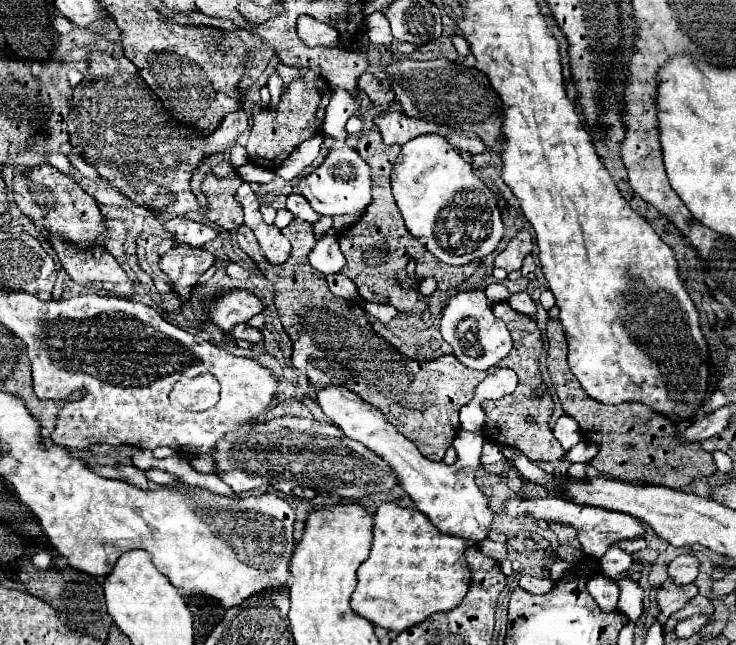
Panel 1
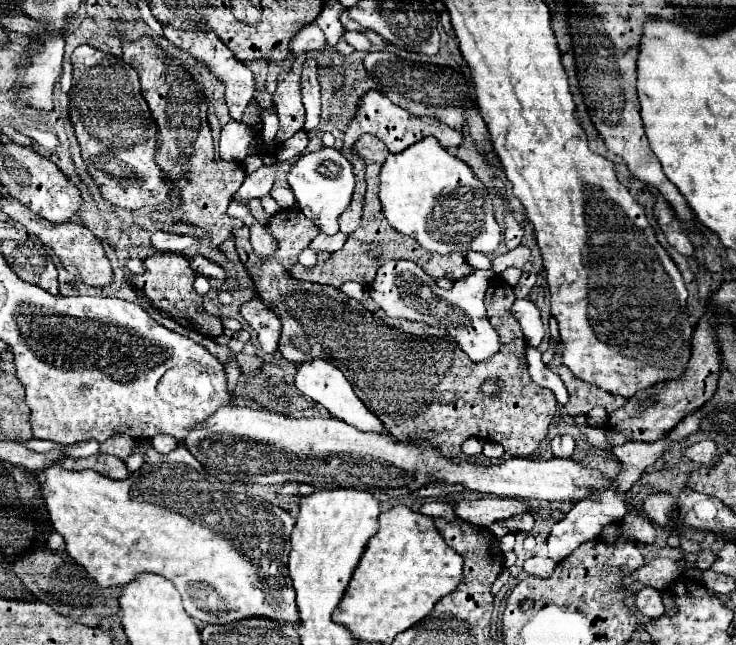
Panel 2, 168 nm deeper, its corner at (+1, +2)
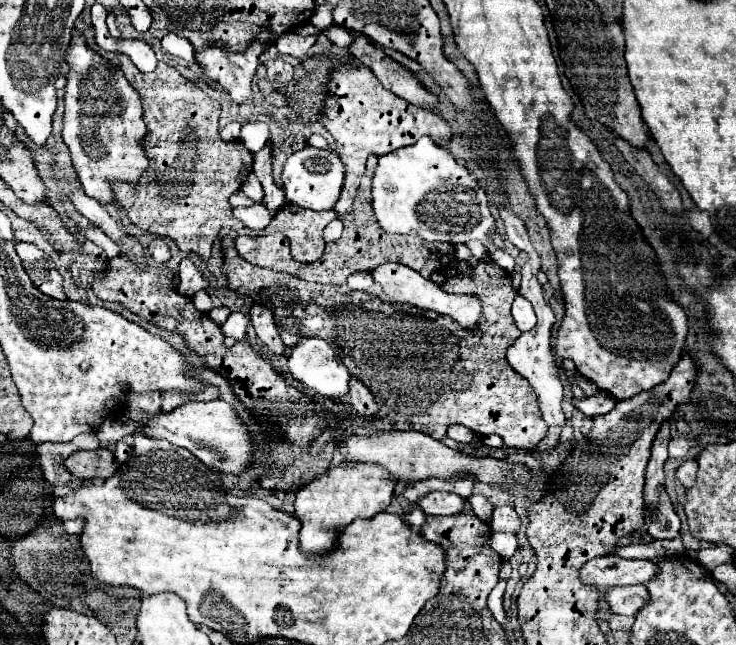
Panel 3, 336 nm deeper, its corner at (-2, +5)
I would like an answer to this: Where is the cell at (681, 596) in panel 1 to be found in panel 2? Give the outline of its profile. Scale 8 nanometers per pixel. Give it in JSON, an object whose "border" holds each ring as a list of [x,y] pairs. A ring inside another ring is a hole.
{"border":[[[644,586],[636,594],[636,608],[646,616],[646,618],[660,618],[664,614],[664,604],[662,604],[662,594],[660,590],[652,590],[650,586]]]}

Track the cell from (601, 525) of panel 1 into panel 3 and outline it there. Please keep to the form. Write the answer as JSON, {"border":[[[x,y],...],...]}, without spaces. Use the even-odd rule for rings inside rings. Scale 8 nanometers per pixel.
{"border":[[[429,493],[417,499],[417,507],[425,511],[425,515],[455,515],[463,509],[465,499],[455,493]]]}

